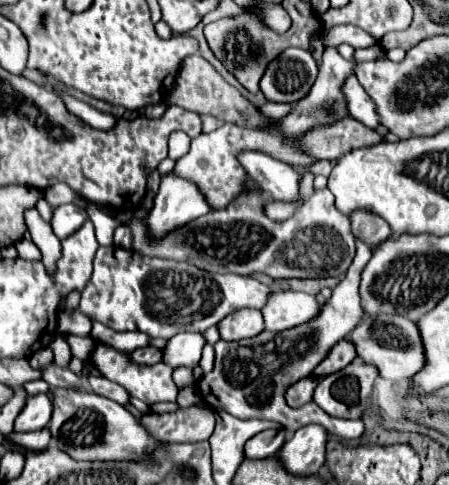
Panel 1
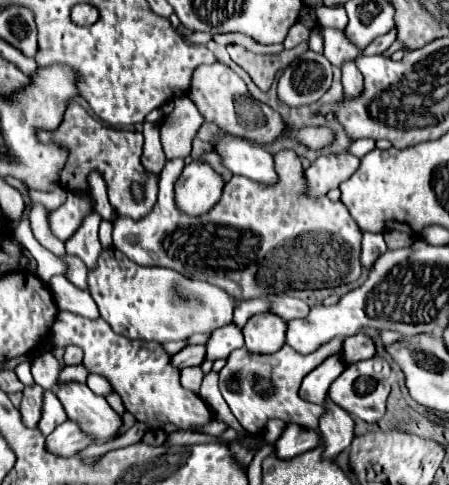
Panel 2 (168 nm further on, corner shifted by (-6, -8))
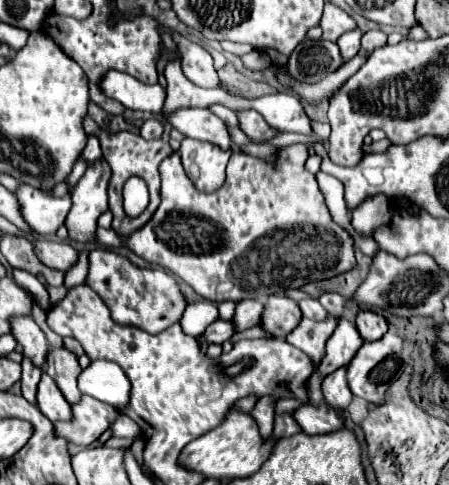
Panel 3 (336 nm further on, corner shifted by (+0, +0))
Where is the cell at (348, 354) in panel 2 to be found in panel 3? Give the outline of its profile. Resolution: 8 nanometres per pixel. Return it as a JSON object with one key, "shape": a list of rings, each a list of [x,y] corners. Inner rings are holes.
{"shape":[[[363,310],[357,314],[357,328],[359,328],[363,340],[377,340],[389,330],[389,324],[387,324],[385,316],[371,312],[371,310]]]}

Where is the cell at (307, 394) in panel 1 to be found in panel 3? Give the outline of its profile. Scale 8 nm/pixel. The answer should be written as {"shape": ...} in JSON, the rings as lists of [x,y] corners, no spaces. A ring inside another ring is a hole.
{"shape":[[[339,318],[339,324],[333,332],[333,336],[327,340],[327,354],[325,360],[321,360],[321,368],[317,368],[317,374],[331,374],[337,368],[349,364],[349,360],[355,356],[357,348],[361,348],[363,338],[355,326],[355,322]]]}

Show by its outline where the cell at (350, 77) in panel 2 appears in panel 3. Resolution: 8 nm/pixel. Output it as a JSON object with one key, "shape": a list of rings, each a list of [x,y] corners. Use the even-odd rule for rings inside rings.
{"shape":[[[355,28],[355,30],[345,32],[345,34],[337,40],[337,44],[339,44],[339,48],[341,48],[341,56],[343,56],[343,60],[345,60],[345,62],[347,62],[347,60],[351,60],[351,58],[359,52],[361,36],[363,36],[363,32],[361,32],[359,28]]]}

